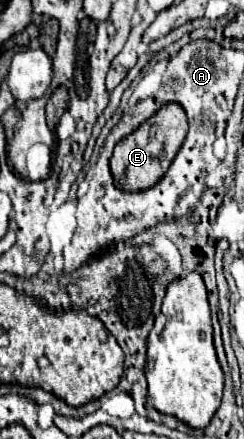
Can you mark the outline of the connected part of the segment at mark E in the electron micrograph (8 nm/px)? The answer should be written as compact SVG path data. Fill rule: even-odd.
M176 102L164 104L164 108L156 112L156 116L148 118L144 124L140 124L140 128L130 132L116 144L114 154L110 158L110 168L112 168L116 186L122 190L130 190L130 192L146 190L154 186L170 168L174 156L178 154L186 138L186 132L188 132L188 122L186 122L184 108Z

